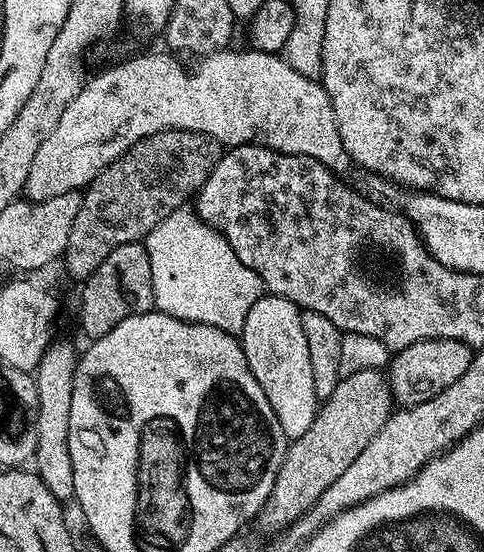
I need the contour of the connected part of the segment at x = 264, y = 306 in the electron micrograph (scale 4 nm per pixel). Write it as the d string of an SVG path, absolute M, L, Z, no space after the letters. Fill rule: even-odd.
M263 294L252 310L248 310L240 333L244 358L256 382L260 382L260 390L264 390L264 398L268 398L268 406L272 406L272 414L276 414L276 422L280 422L280 430L284 430L287 441L300 438L300 434L308 431L320 403L312 386L302 314L303 309L288 302L288 298Z

